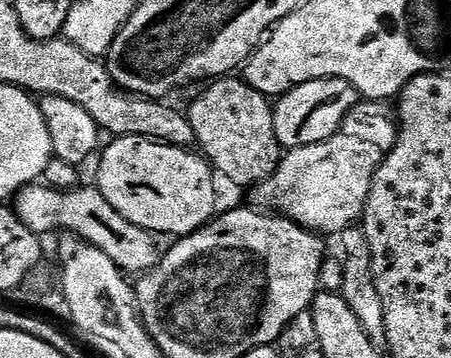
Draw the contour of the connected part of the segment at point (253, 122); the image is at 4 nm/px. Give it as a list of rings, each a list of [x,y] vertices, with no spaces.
[[[238,76],[216,78],[207,86],[188,109],[197,149],[221,177],[223,174],[238,186],[253,187],[282,163],[284,147],[276,140],[271,99]]]

